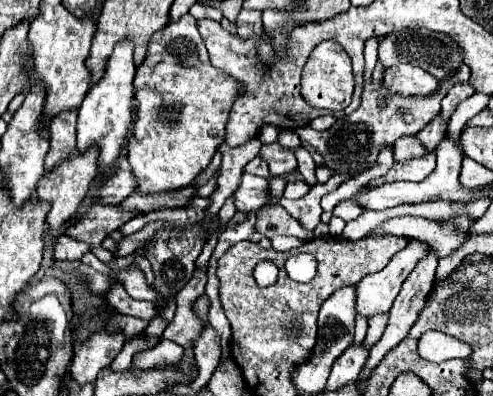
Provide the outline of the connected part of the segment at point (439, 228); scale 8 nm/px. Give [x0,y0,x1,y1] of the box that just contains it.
[375,217,467,257]

